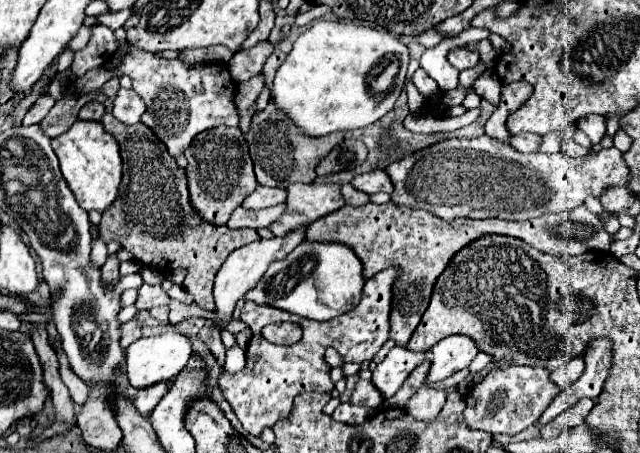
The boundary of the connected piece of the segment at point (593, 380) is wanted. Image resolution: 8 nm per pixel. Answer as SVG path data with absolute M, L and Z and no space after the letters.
M598 336L590 342L588 350L586 350L586 370L584 374L576 380L576 384L572 384L568 390L560 392L554 402L546 408L546 412L542 414L542 418L538 420L540 424L548 424L550 420L554 420L558 414L562 414L564 410L568 410L568 406L572 406L574 402L582 400L582 398L596 398L602 392L602 386L608 378L610 366L612 366L612 340Z

